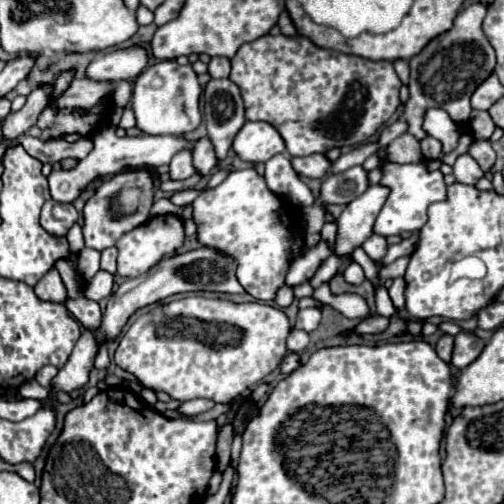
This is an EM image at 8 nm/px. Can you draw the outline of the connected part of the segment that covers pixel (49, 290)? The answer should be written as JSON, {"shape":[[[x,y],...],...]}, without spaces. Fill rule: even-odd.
{"shape":[[[57,268],[49,270],[35,286],[35,294],[39,300],[45,302],[55,302],[55,304],[65,304],[67,300],[67,288],[57,272]]]}

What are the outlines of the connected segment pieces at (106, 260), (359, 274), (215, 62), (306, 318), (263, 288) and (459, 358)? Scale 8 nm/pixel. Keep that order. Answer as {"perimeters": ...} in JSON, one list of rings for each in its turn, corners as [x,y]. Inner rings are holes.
{"perimeters":[[[[107,248],[101,252],[101,268],[115,274],[115,264],[117,264],[117,248]]],[[[351,260],[351,262],[345,266],[345,280],[347,280],[349,284],[361,284],[361,282],[365,280],[363,268],[361,268],[355,260]]],[[[211,58],[211,62],[209,62],[211,78],[227,78],[229,72],[231,72],[229,58]]],[[[305,308],[299,310],[297,320],[295,320],[295,328],[305,330],[305,332],[313,332],[321,322],[321,310],[319,308]]],[[[252,167],[252,182],[245,182],[246,173],[229,174],[225,182],[221,182],[217,188],[203,192],[199,198],[193,200],[193,220],[199,224],[199,242],[205,246],[211,246],[215,250],[221,250],[223,254],[233,256],[239,262],[237,278],[243,284],[243,288],[259,298],[259,300],[273,300],[279,286],[285,282],[285,274],[289,268],[289,242],[295,228],[289,228],[293,224],[293,206],[289,208],[279,196],[275,196],[255,168]]],[[[459,332],[455,336],[455,348],[453,348],[453,358],[451,364],[457,368],[469,366],[483,350],[485,342],[477,338],[473,332]]]]}

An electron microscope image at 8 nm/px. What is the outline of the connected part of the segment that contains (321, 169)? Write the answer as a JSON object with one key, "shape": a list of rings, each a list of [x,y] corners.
{"shape":[[[311,154],[311,156],[303,156],[303,158],[291,158],[293,170],[301,176],[307,178],[323,178],[327,174],[327,170],[331,168],[331,160],[325,154]]]}

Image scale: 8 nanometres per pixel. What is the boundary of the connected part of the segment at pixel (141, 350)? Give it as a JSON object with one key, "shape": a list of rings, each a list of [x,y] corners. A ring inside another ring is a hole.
{"shape":[[[187,296],[183,300],[173,300],[173,302],[167,302],[167,304],[161,304],[157,306],[155,310],[139,316],[131,326],[129,330],[125,332],[125,336],[121,338],[117,350],[115,350],[115,364],[119,368],[123,368],[125,372],[133,374],[145,388],[149,390],[155,390],[155,392],[167,392],[171,398],[175,400],[181,400],[181,402],[187,402],[187,400],[195,400],[195,398],[209,398],[213,402],[231,402],[233,398],[237,398],[239,394],[243,394],[247,388],[251,388],[253,384],[261,382],[269,372],[273,372],[281,360],[285,358],[287,354],[287,348],[285,348],[285,340],[291,332],[291,324],[285,316],[285,312],[273,304],[261,304],[261,302],[241,302],[241,304],[235,304],[231,300],[221,300],[221,298],[205,298],[205,296]]]}

